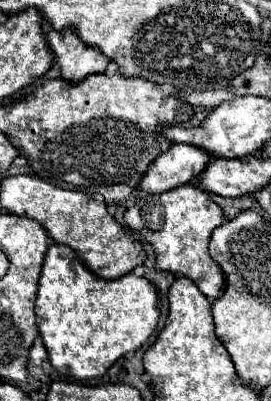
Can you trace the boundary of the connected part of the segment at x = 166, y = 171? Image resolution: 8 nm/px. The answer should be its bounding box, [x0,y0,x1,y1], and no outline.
[139,145,211,193]

